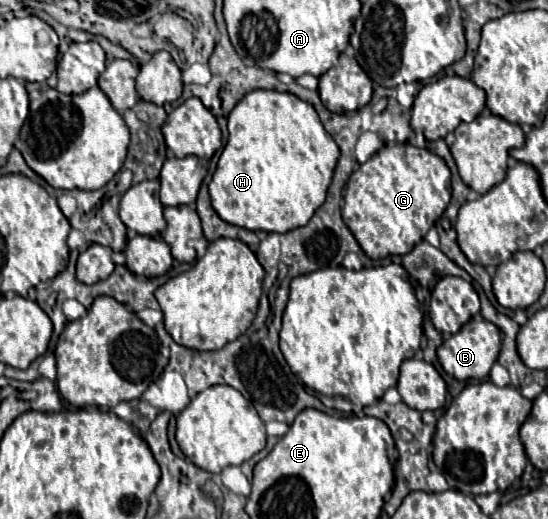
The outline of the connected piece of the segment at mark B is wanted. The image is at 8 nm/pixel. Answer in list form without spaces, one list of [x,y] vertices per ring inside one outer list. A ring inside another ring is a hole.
[[[478,316],[478,318],[472,318],[468,324],[464,324],[458,334],[452,334],[442,344],[442,348],[438,348],[438,360],[446,370],[446,374],[454,376],[456,380],[484,380],[488,378],[492,364],[498,360],[500,344],[502,344],[502,334],[498,326]]]

